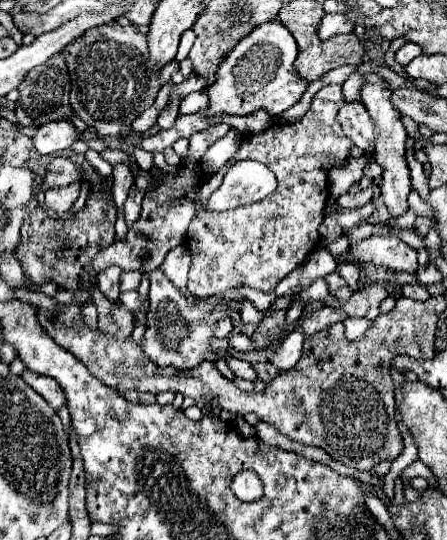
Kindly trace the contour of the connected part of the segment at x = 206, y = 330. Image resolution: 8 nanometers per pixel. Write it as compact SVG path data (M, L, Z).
M154 269L150 275L150 311L146 315L148 329L144 333L144 353L152 357L158 365L168 365L176 369L192 369L200 361L210 357L210 339L214 339L212 331L216 323L228 317L228 303L198 303L194 307L188 305L188 299L174 287L174 283L164 275L162 269Z

